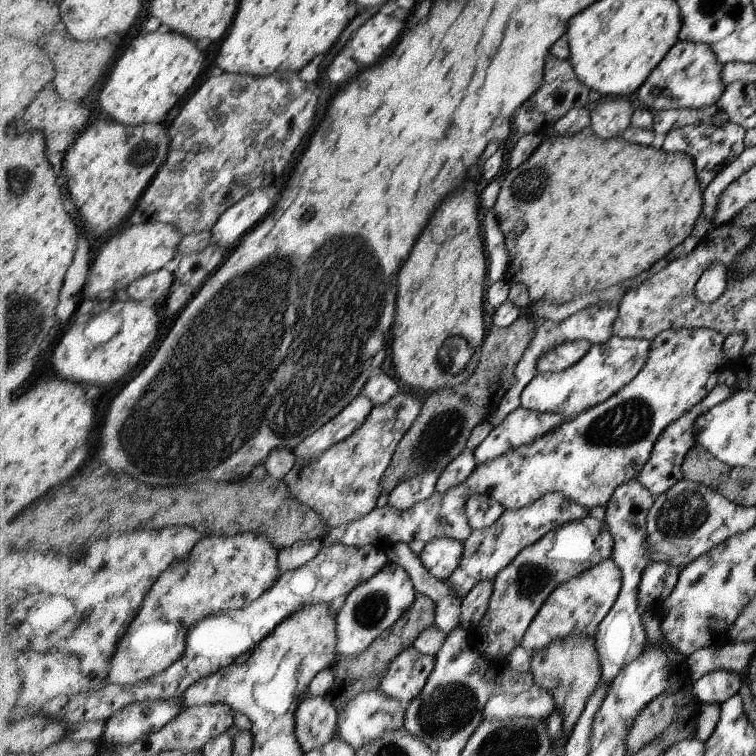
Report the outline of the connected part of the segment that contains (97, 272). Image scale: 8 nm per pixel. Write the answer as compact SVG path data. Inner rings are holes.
M148 222L127 225L116 232L91 267L90 278L85 288L84 298L95 299L106 290L119 291L128 289L131 284L143 276L162 270L168 262L178 256L185 234L177 226L165 225L164 222Z

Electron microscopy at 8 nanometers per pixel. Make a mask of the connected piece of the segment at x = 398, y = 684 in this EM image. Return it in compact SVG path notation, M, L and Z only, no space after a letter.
M416 647L404 649L380 678L378 688L399 700L406 708L423 692L424 685L435 670L435 656L422 654Z

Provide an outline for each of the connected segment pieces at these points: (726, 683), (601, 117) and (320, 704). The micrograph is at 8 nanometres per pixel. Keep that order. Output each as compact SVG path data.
M717 671L704 674L693 686L693 694L699 704L720 704L735 697L742 689L742 679L735 671Z
M610 98L600 102L590 113L590 128L598 138L614 138L622 136L622 132L630 126L632 104L622 98Z
M305 690L302 695L304 700L299 704L298 712L295 714L295 730L299 745L305 753L312 749L319 749L336 736L338 712L336 712L336 706L326 697L313 697L308 695Z

